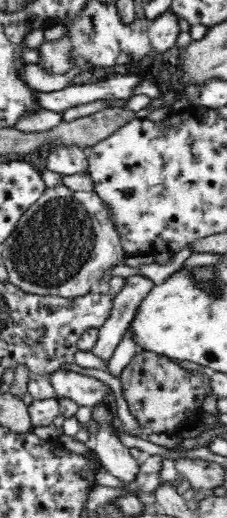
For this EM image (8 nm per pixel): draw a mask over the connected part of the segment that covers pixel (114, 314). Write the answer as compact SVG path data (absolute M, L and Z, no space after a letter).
M147 276L125 277L124 286L112 301L110 317L99 328L96 346L91 350L95 356L108 364L124 332L132 325L138 306L153 287L154 283Z

